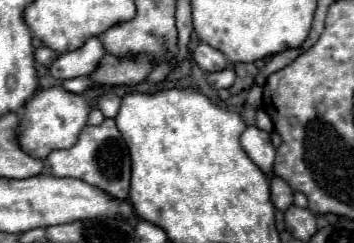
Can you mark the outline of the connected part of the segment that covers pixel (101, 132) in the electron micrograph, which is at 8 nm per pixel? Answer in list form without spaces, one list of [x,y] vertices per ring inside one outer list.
[[[105,119],[97,127],[87,125],[81,131],[79,141],[71,149],[53,151],[45,159],[45,173],[53,175],[53,177],[81,179],[81,181],[105,191],[107,195],[111,195],[115,199],[127,199],[127,195],[129,195],[129,179],[131,179],[131,157],[129,157],[127,145],[125,145],[123,135],[117,129],[115,121]]]

